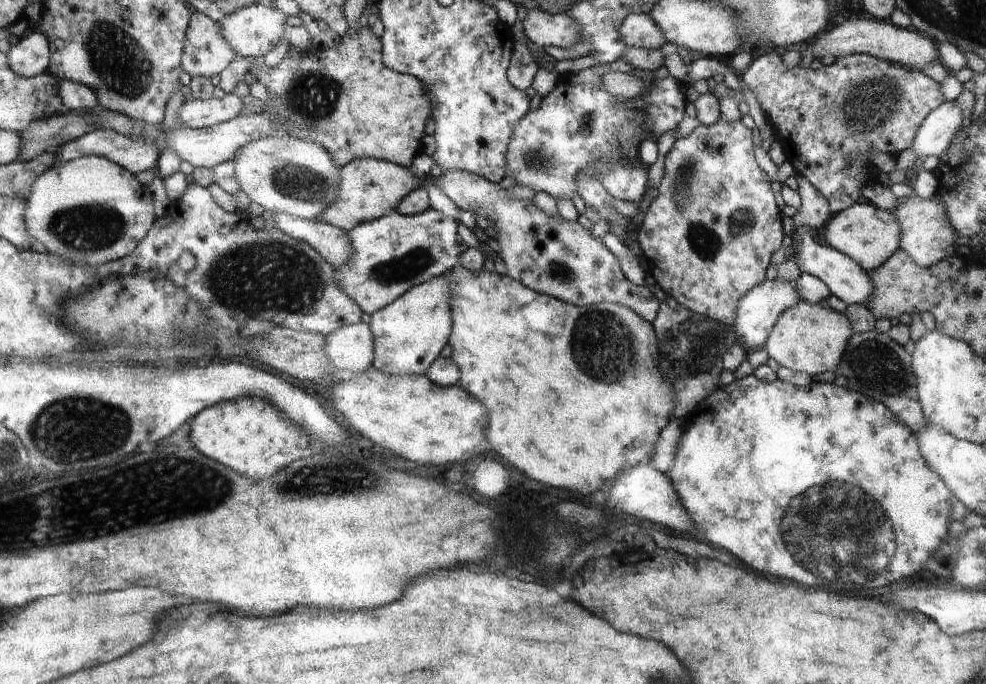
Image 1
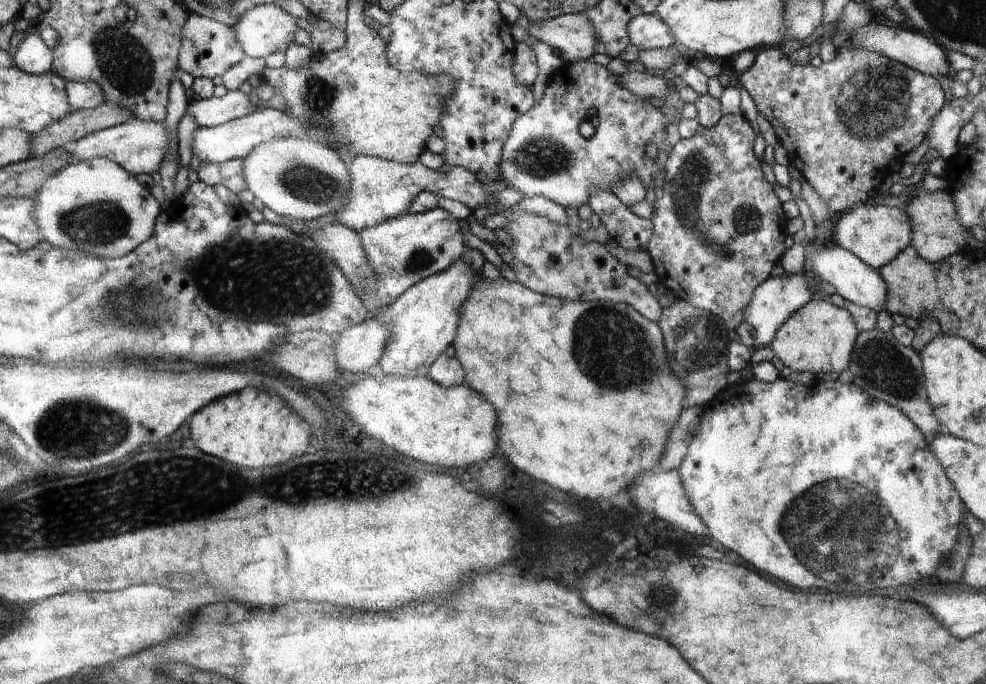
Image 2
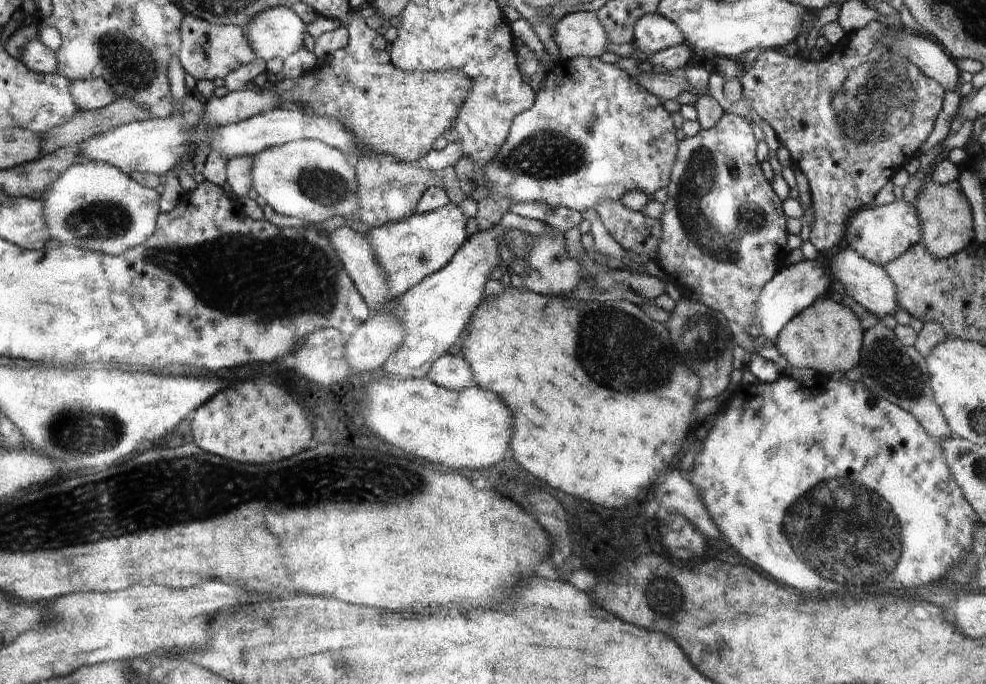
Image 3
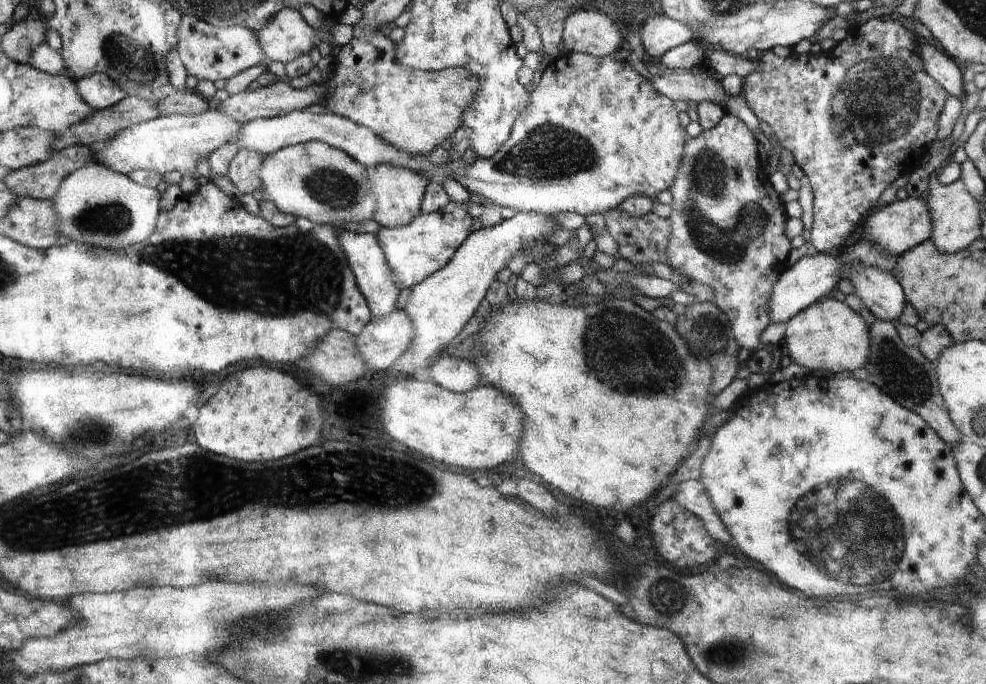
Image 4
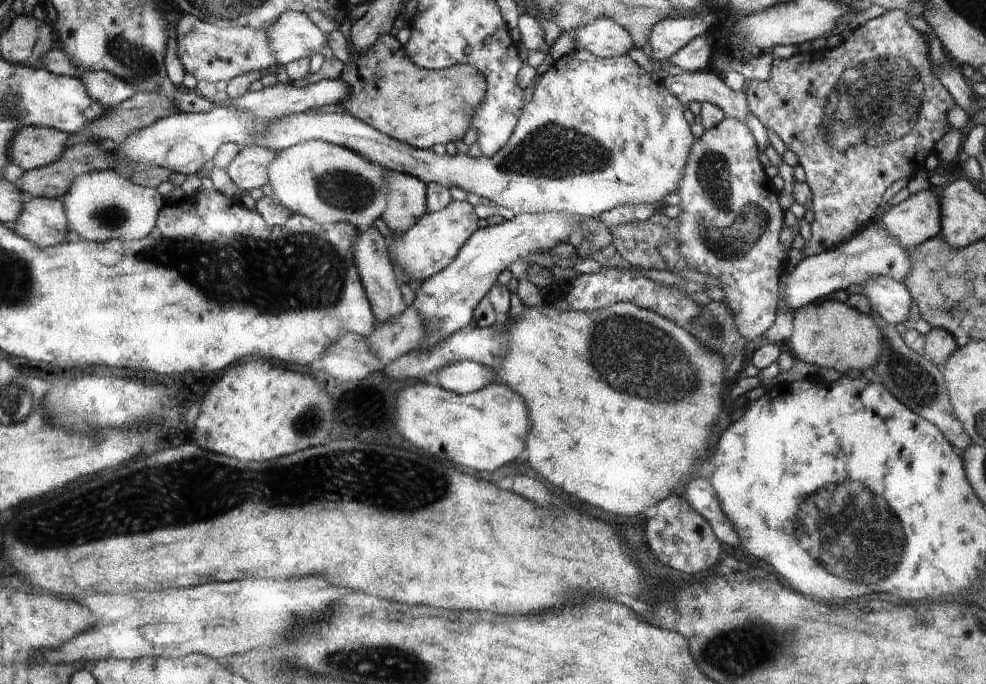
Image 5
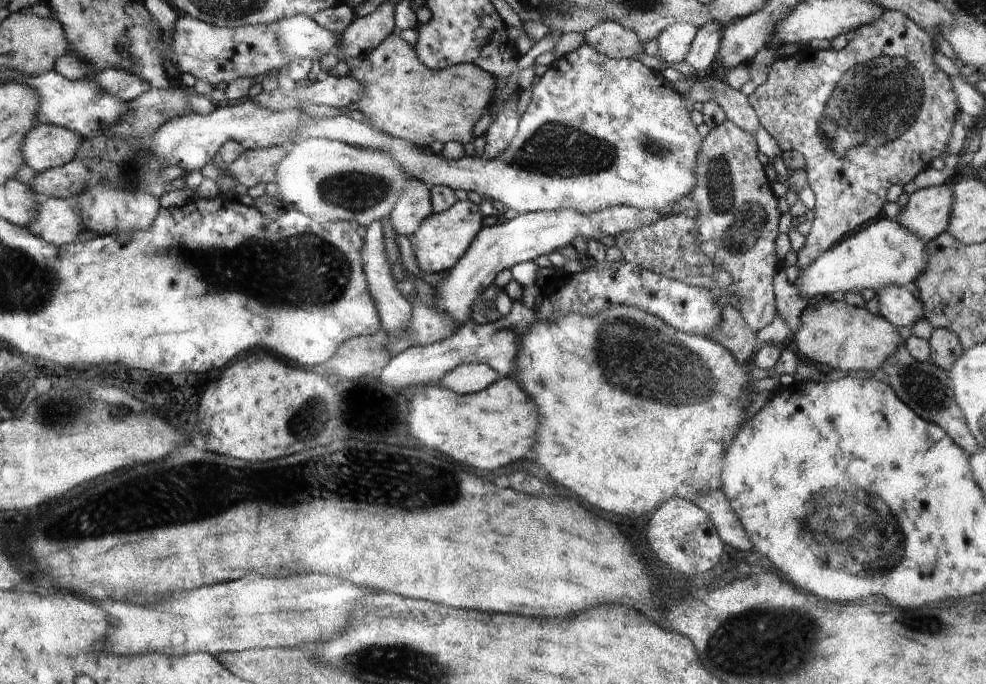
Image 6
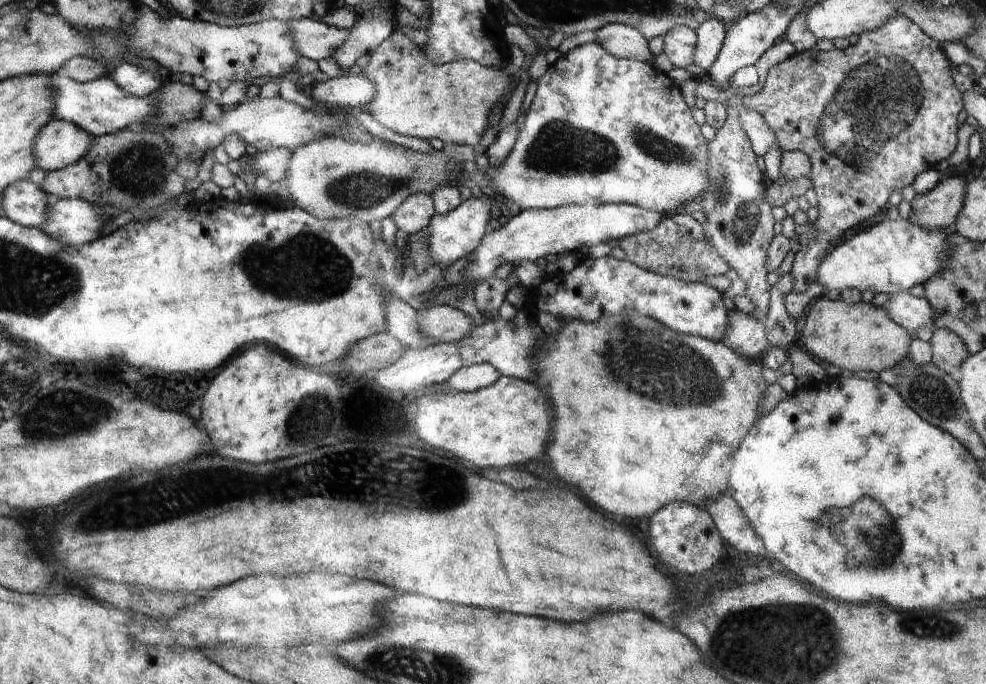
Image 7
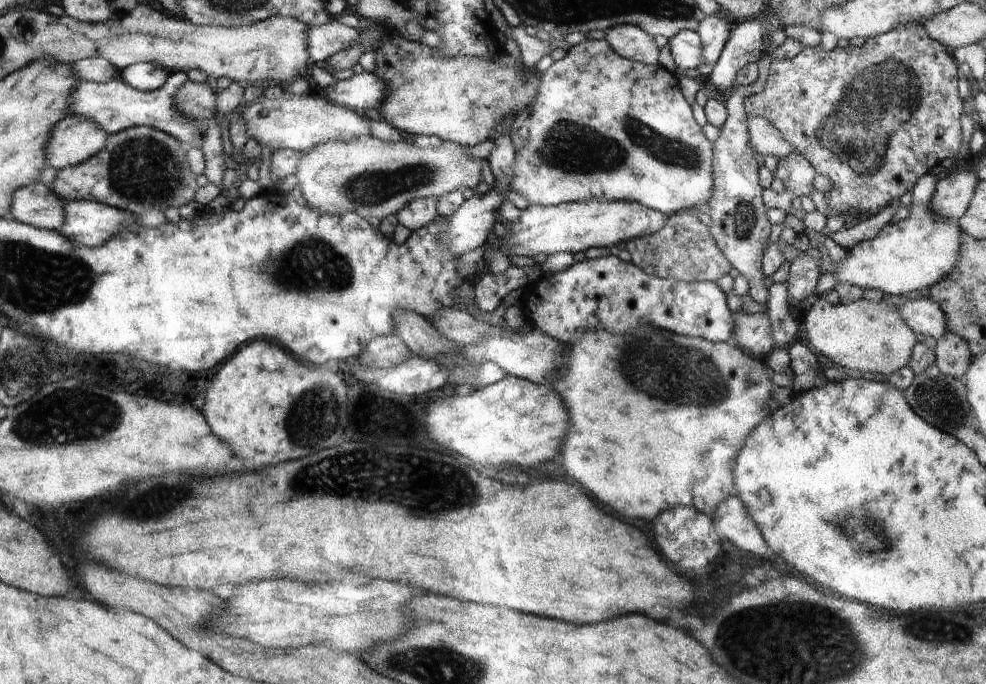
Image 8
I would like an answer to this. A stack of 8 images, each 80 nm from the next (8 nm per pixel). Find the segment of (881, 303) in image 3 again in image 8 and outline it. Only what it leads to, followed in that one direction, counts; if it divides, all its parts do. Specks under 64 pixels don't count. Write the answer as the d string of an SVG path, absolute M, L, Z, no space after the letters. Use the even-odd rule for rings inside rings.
M921 298L898 306L899 313L915 333L942 338L949 331L946 313L932 299Z

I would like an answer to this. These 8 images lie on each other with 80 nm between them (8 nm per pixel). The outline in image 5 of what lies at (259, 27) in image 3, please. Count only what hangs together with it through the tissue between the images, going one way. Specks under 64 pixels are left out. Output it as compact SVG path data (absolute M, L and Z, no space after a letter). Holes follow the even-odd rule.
M286 10L266 34L276 65L284 67L314 54L324 54L329 47L328 35L310 22L305 13L294 10Z

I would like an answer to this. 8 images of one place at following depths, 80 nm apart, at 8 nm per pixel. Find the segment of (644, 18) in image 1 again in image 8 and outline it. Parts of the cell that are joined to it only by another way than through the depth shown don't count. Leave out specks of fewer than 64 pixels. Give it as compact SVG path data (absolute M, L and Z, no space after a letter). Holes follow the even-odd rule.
M682 29L669 40L669 43L675 64L680 68L694 70L705 62L702 54L704 47L701 43L701 35L697 31Z

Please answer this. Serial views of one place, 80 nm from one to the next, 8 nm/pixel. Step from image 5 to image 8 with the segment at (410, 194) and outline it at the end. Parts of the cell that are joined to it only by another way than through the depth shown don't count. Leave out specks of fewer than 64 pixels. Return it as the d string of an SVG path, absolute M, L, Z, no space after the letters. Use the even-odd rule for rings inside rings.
M415 198L396 215L398 222L411 231L422 229L426 225L432 224L439 217L436 198Z

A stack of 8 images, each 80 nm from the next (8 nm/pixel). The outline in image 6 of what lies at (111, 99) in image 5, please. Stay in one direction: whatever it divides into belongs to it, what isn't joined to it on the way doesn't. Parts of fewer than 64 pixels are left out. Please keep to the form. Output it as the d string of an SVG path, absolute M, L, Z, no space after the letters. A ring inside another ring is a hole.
M104 69L94 72L89 77L94 78L94 81L107 93L113 94L127 103L150 89L149 83L145 79L122 69Z

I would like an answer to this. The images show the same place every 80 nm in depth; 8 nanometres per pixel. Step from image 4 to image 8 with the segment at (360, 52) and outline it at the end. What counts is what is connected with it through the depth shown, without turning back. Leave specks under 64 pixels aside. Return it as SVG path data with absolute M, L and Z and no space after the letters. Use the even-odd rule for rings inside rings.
M384 30L384 34L381 36L380 42L374 48L376 58L376 71L373 72L379 79L382 79L387 86L387 95L384 102L381 104L380 112L386 118L394 128L397 128L400 132L407 132L414 136L438 136L442 141L454 141L461 145L476 146L479 142L492 139L492 132L495 128L504 120L504 118L516 118L523 109L528 107L531 103L534 104L534 98L537 97L538 89L541 86L541 77L534 74L532 69L526 69L518 60L511 57L503 49L499 57L497 58L480 58L470 55L458 55L458 58L447 57L442 53L438 53L434 48L427 45L420 44L420 41L404 40L404 37L394 30Z

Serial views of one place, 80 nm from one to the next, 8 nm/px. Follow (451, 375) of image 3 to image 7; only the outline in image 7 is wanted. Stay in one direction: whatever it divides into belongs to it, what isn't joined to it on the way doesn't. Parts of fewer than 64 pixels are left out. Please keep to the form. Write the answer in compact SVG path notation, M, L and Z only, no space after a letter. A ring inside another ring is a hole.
M488 363L459 368L448 381L452 391L471 393L494 384L502 375Z

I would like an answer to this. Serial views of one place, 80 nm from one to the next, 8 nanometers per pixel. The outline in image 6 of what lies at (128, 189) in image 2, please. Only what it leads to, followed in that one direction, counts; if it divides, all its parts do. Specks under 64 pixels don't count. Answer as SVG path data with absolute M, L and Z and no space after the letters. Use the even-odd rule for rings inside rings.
M108 182L90 187L77 199L86 230L97 232L99 235L142 232L153 224L158 210L161 210L154 195L138 190L136 192L123 191L118 186L114 186L114 183Z

